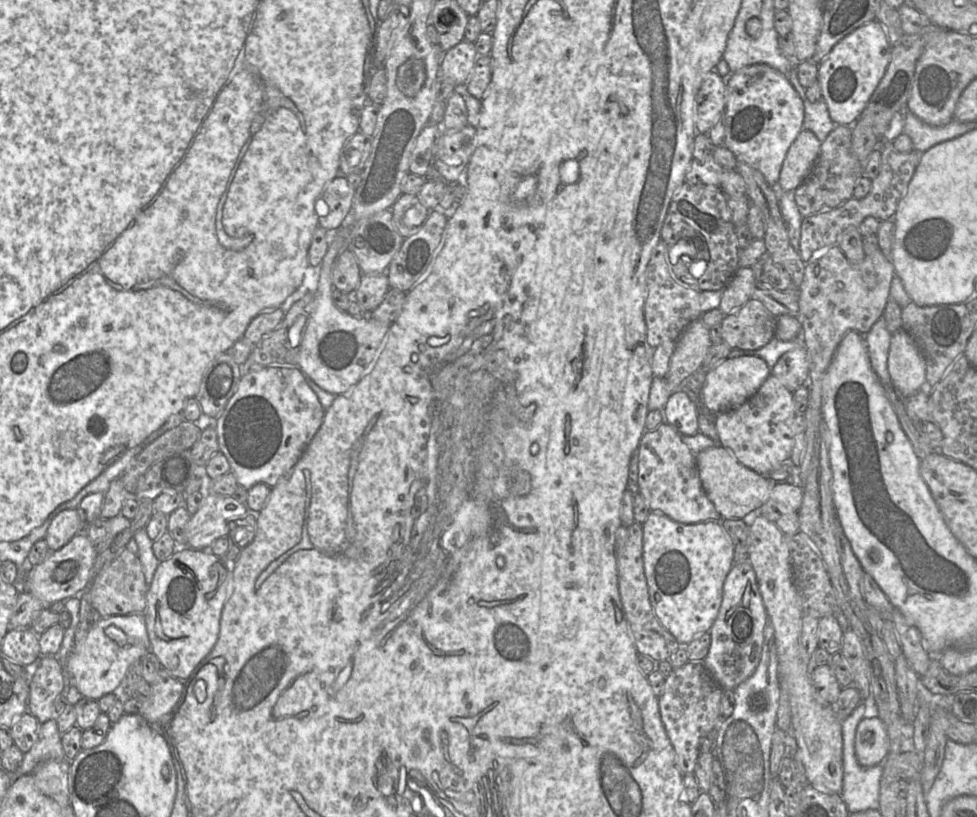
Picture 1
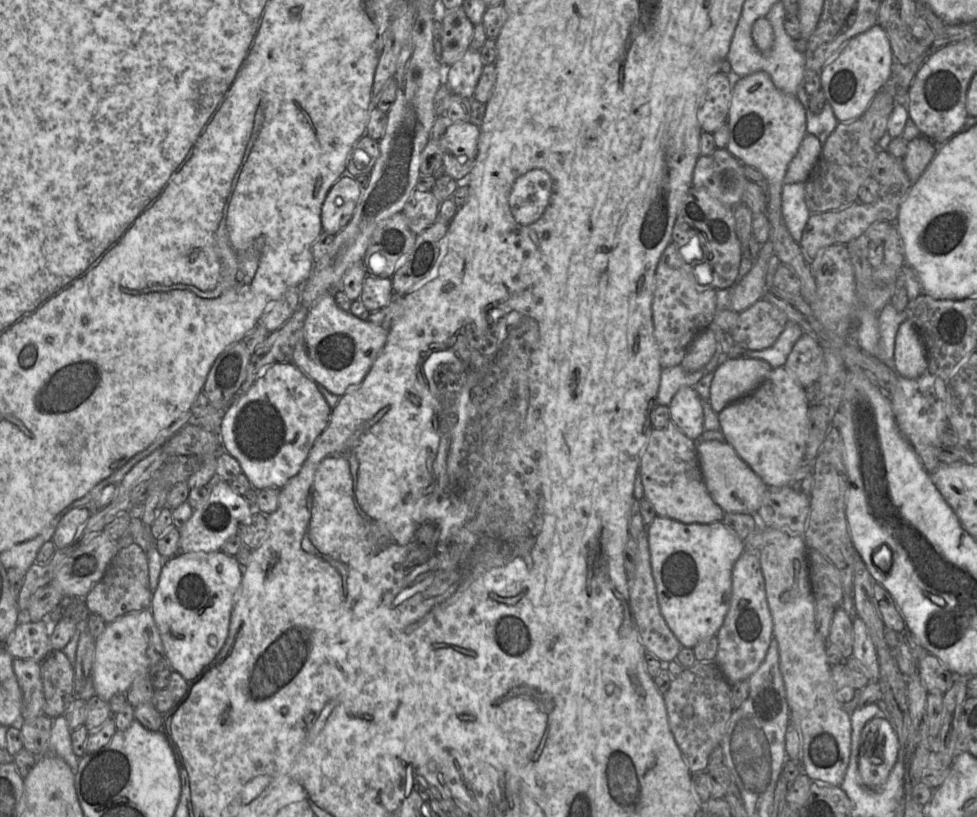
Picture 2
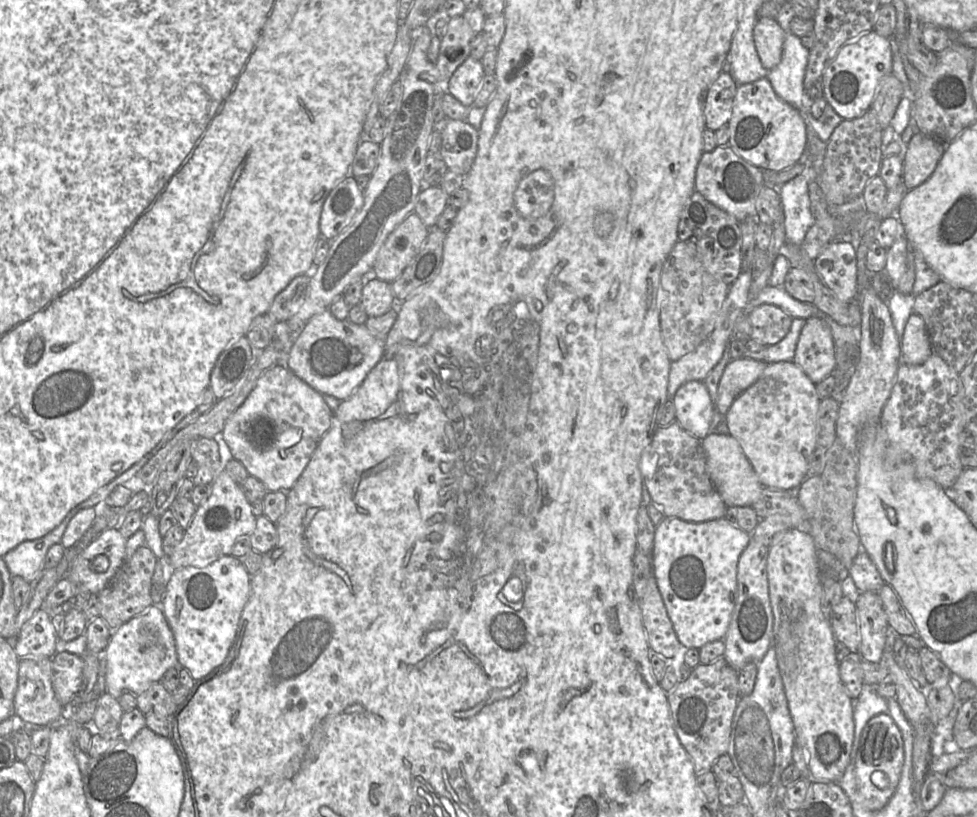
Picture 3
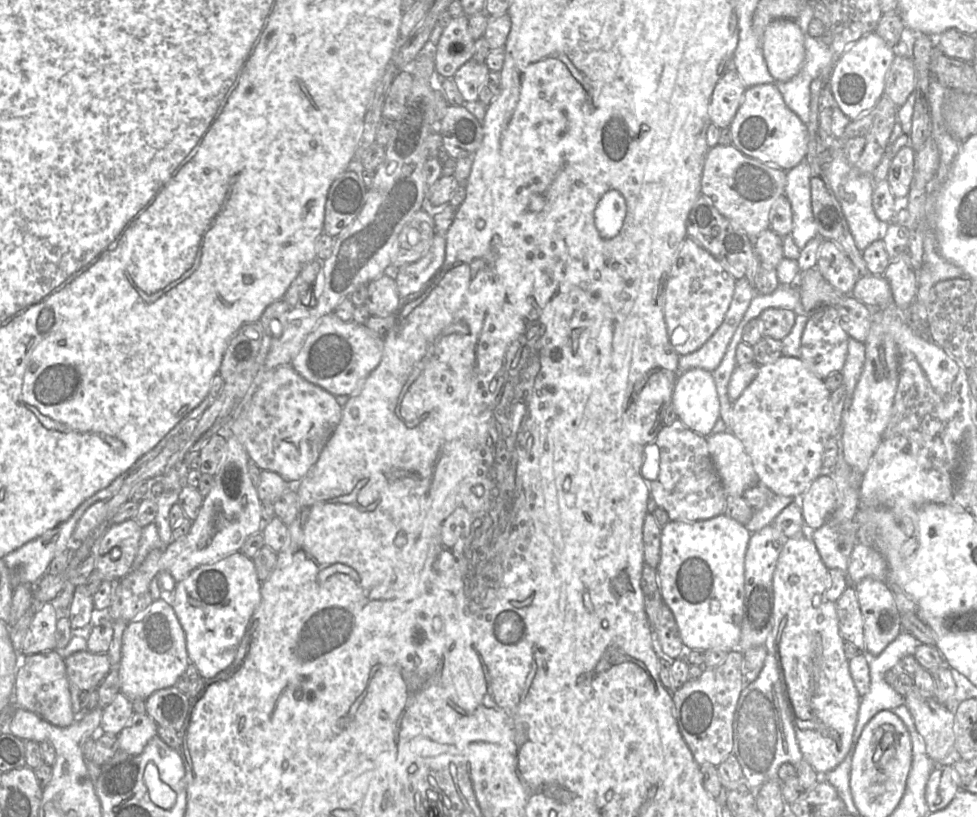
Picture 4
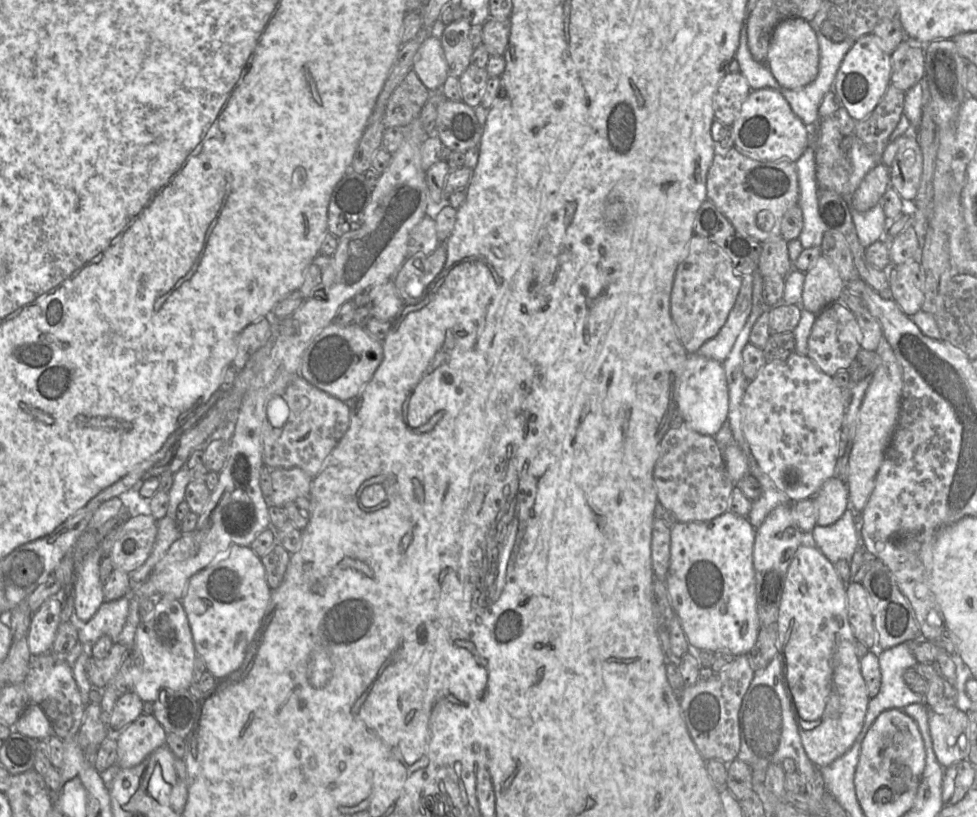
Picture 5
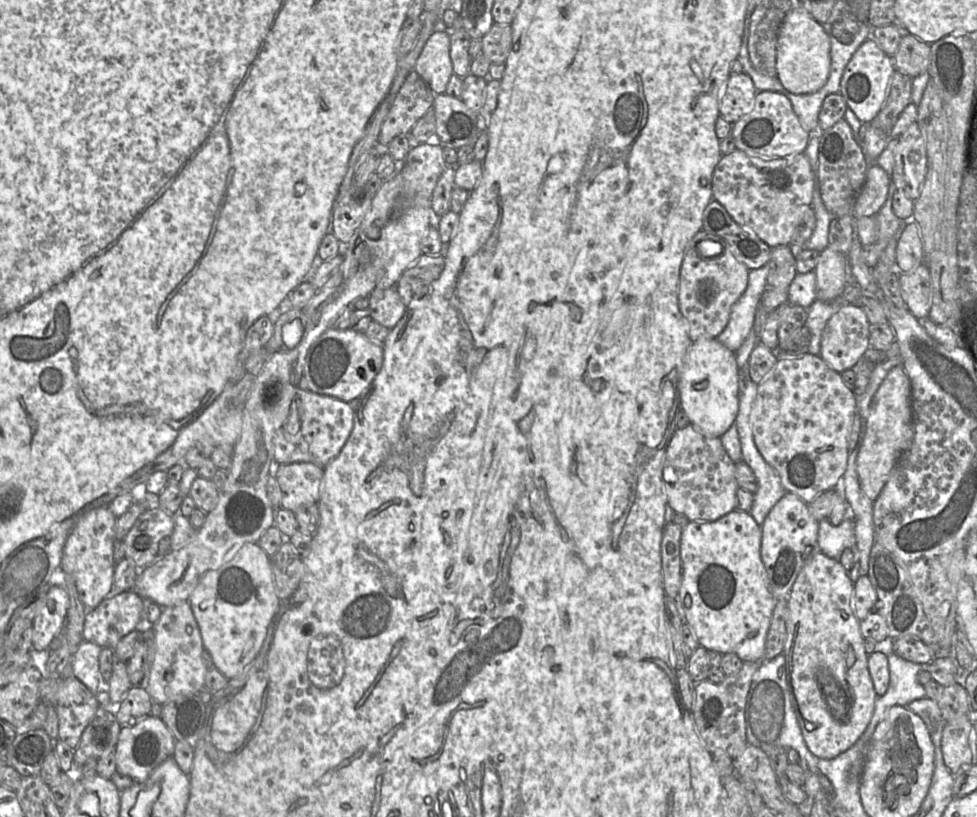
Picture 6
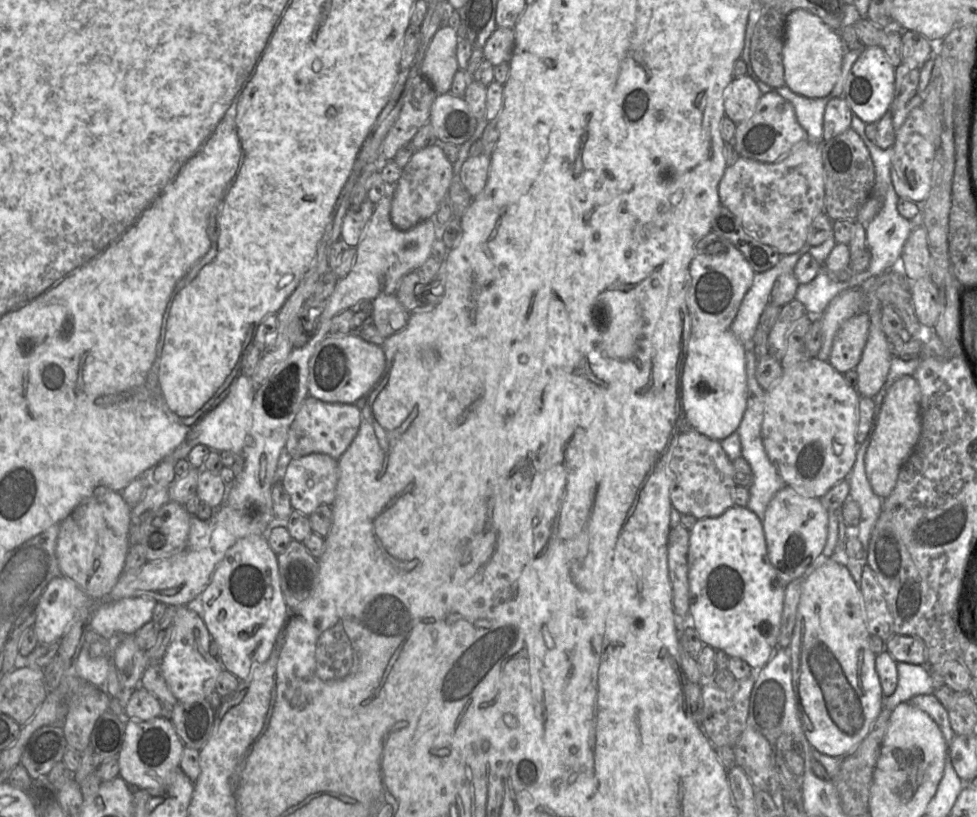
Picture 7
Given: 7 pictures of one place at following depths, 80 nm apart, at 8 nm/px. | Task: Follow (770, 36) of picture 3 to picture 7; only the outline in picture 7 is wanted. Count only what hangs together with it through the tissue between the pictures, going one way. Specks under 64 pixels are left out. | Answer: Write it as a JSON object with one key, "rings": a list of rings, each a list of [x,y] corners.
{"rings":[[[795,9],[786,17],[785,40],[782,49],[785,85],[806,97],[830,94],[842,67],[844,42],[839,31],[831,29],[820,17],[805,9]]]}

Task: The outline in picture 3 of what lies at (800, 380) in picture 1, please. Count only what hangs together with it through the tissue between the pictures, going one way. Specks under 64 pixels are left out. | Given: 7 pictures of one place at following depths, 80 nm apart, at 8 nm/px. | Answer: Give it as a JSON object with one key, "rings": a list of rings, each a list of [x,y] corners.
{"rings":[[[821,317],[806,319],[793,362],[816,384],[836,368],[836,347],[828,323]]]}

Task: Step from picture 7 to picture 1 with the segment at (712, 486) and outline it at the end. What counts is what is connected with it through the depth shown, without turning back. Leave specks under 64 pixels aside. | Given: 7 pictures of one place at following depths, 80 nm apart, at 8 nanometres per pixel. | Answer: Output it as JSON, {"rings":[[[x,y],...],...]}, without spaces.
{"rings":[[[662,423],[654,430],[645,431],[638,446],[638,487],[651,511],[670,519],[693,524],[720,521],[721,516],[707,497],[697,469],[696,456],[683,437],[670,424]]]}

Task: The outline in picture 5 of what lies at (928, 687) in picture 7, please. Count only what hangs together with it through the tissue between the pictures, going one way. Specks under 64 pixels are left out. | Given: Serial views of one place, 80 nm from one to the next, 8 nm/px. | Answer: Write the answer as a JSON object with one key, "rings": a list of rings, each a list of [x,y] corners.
{"rings":[[[907,642],[900,643],[892,648],[888,648],[884,651],[881,651],[878,655],[878,659],[879,659],[879,666],[880,666],[880,672],[881,672],[880,691],[875,697],[869,699],[868,707],[867,707],[867,711],[864,719],[864,725],[858,736],[860,736],[862,732],[867,732],[869,728],[872,726],[872,724],[874,723],[874,721],[877,719],[877,717],[886,710],[890,710],[890,709],[902,710],[906,706],[913,703],[925,703],[924,695],[915,693],[912,690],[910,690],[903,678],[903,674],[905,673],[905,671],[914,667],[918,662],[915,659],[914,655],[912,654],[909,648],[909,644]]]}

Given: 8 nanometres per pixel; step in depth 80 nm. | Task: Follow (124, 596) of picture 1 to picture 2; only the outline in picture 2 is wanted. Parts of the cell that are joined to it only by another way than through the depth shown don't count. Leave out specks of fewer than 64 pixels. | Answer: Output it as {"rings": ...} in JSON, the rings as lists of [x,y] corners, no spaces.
{"rings":[[[133,543],[118,550],[103,577],[83,599],[90,613],[98,614],[106,623],[110,623],[120,616],[149,609],[152,595],[147,554],[143,548]]]}

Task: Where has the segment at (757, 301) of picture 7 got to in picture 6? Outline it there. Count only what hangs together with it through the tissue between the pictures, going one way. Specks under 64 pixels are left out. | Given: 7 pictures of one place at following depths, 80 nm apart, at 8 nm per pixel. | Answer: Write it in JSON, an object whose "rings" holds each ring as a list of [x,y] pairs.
{"rings":[[[768,266],[749,271],[747,287],[733,305],[724,330],[716,337],[734,353],[754,325],[756,309],[767,286],[768,272]]]}

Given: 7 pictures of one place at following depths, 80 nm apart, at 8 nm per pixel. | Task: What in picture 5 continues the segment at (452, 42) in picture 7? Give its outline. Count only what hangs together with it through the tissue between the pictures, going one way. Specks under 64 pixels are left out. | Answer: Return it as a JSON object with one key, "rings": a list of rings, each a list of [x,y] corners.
{"rings":[[[428,36],[416,52],[412,70],[430,92],[441,90],[448,77],[448,65],[440,38]]]}

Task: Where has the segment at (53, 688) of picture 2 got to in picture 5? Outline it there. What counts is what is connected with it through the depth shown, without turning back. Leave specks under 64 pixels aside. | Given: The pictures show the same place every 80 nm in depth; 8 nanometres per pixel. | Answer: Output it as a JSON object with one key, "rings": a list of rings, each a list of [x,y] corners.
{"rings":[[[116,642],[105,658],[90,658],[87,663],[87,675],[91,684],[98,688],[105,688],[120,670],[125,658],[131,654],[131,650]]]}

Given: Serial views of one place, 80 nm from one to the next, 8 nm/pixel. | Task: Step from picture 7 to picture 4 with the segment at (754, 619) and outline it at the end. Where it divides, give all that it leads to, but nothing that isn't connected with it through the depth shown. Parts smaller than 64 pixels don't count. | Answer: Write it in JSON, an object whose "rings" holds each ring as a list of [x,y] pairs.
{"rings":[[[725,514],[716,516],[712,519],[700,521],[670,520],[668,523],[661,527],[660,561],[655,570],[658,578],[662,600],[674,616],[680,638],[685,648],[703,650],[717,648],[724,651],[738,650],[738,644],[741,634],[741,623],[744,613],[744,561],[750,537],[751,533],[748,531],[745,525],[740,524],[739,522],[733,520]]]}

